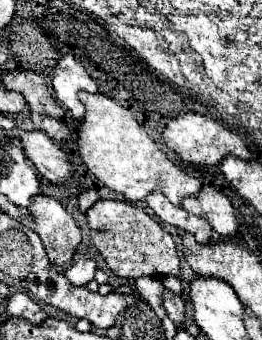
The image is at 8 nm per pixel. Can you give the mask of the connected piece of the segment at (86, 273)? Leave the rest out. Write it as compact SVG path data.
M76 259L66 271L64 271L64 277L68 277L68 281L76 287L82 287L86 285L88 281L94 279L94 271L96 271L96 263L92 259Z

